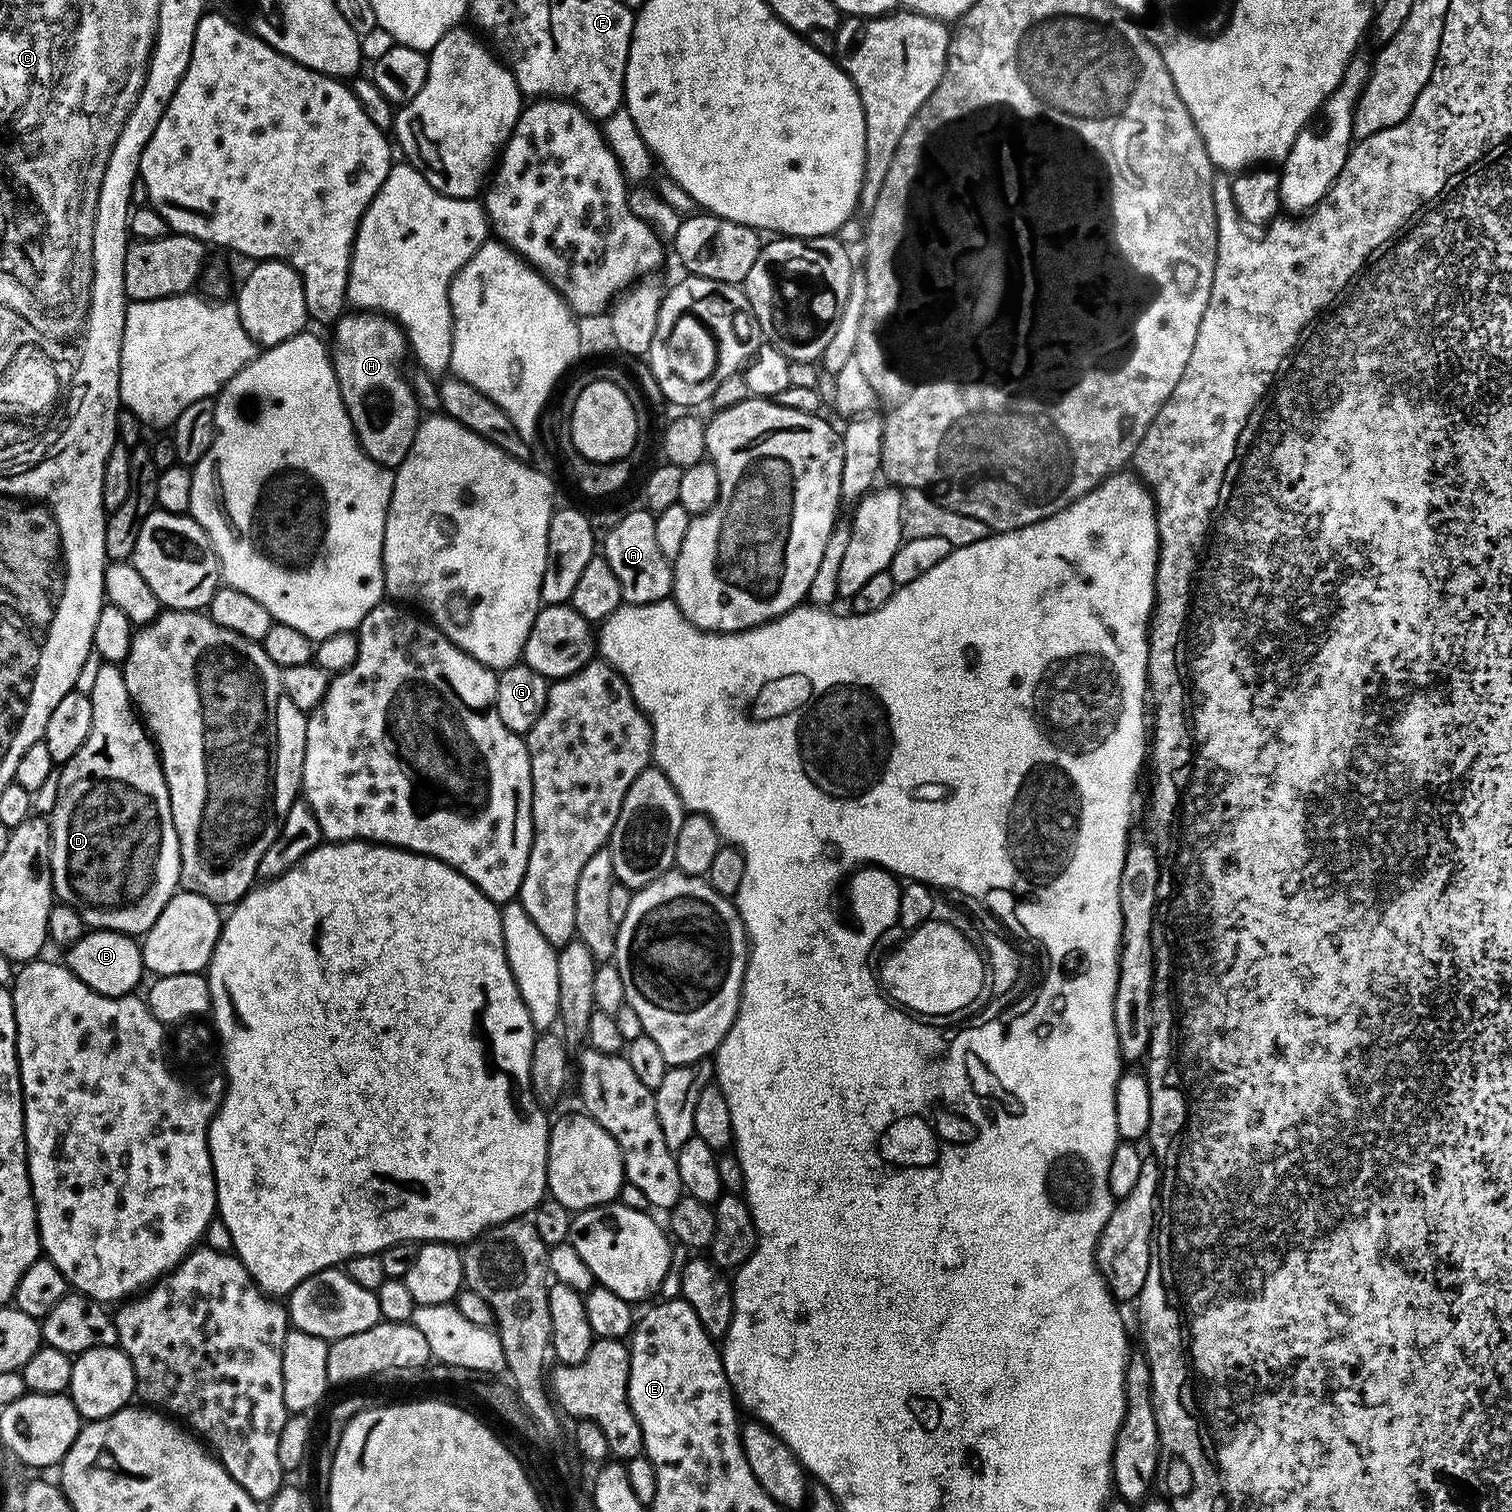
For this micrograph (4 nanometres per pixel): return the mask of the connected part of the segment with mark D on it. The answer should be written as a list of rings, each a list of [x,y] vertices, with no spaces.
[[[107,662],[101,663],[98,674],[95,677],[92,698],[92,725],[86,742],[62,765],[60,781],[58,782],[57,801],[50,813],[52,825],[52,845],[50,846],[50,870],[52,871],[52,891],[55,899],[61,904],[68,904],[80,911],[80,917],[85,925],[92,930],[103,930],[106,932],[125,932],[126,935],[136,938],[148,932],[150,926],[162,914],[166,902],[175,896],[180,883],[180,847],[178,846],[178,834],[174,830],[174,818],[170,814],[170,798],[168,787],[164,781],[164,772],[160,769],[160,758],[156,751],[155,743],[146,731],[141,717],[138,715],[130,694],[126,690],[123,671],[117,665]]]

